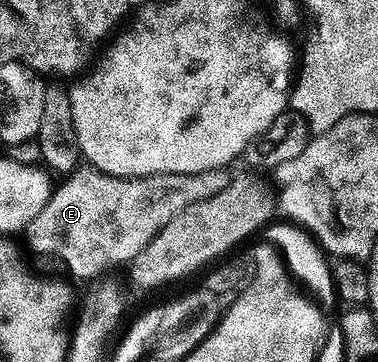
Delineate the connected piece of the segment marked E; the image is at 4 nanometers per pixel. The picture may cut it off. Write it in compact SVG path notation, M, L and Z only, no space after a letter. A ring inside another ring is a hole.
M79 167L61 178L62 186L51 192L48 203L44 203L44 211L26 226L24 236L36 252L59 257L70 268L71 278L92 279L108 265L125 266L133 261L172 218L184 211L184 207L222 191L232 180L230 172L225 168L117 177L93 167Z

